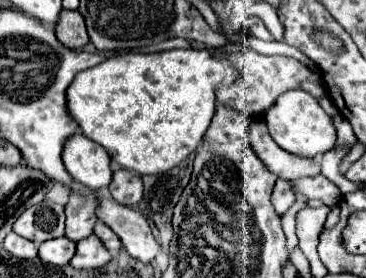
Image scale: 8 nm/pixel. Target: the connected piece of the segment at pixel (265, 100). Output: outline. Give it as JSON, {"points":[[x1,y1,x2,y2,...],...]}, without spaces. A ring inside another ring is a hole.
{"points":[[265,57,265,59,253,59,253,63,247,63,247,73,240,73,239,81,235,81,231,87,219,87,217,89,217,103,219,105,229,105,231,109,237,109,243,117,249,121,255,117,263,117,269,107,275,103,275,99,289,91,289,89,303,89,311,93,313,97,325,95,325,85,323,77,309,67,301,65,295,59,289,57]]}

